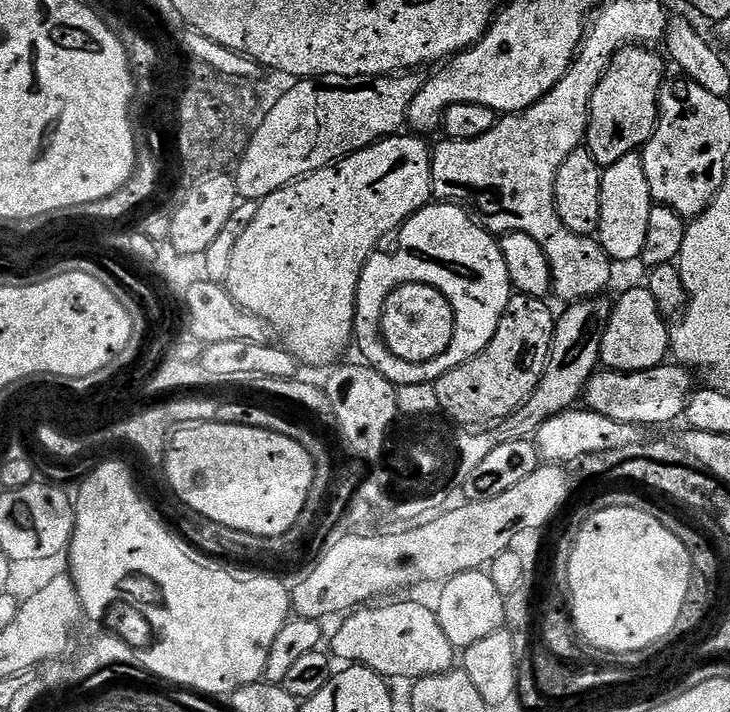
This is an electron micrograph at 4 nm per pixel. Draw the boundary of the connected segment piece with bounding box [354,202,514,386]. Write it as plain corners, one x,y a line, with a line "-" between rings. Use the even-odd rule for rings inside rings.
429,202
428,205
422,210
415,212
415,214
412,215
405,224
400,225
398,231
395,233
394,241
395,240
396,245
394,245
389,252
384,252
385,250
377,250
373,252
370,259
366,262
366,266
362,270
362,274
360,275
358,290
356,291
356,327
354,329
354,344
355,347
360,347
361,354
365,356
361,357
363,357
363,359
367,361
371,367
377,368
378,371
382,373
385,378
389,380
389,382
391,382
391,384
395,384
397,386
403,386
405,384
431,384
442,374
446,374
450,370
454,370
454,366
462,366
462,362
466,362
470,358
474,358
479,354
479,352
488,348
488,343
490,343
490,341
494,338
494,334
498,330
498,322
502,322
506,306
510,303
510,301
512,301
514,295
512,279
506,270
506,258
500,249
500,240
497,239
493,233
489,232
488,229
480,223
479,219
477,219
477,217
473,215
467,207
461,206
459,203
-
414,282
418,282
419,284
428,283
430,285
444,288
444,293
448,295
452,301
452,305
454,306
455,329
454,334
452,335
451,345
448,349
446,349
446,351
444,351
444,353
441,354
439,358
434,358
430,362
425,363
407,363
405,360
401,359
399,355
392,356
389,347
386,346
386,338
384,337
389,333
389,324
392,322
392,313
394,310
393,301
395,301
398,293
400,292
401,286
409,285

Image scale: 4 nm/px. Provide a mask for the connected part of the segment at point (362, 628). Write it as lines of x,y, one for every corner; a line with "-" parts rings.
408,600
405,604
400,602
384,602
379,606
364,606
351,614
345,615
339,621
340,629
332,636
332,648
330,652
337,661
347,662
349,665
362,664
365,668
374,670
379,676
391,678
393,676
405,676
413,682
422,676
433,676
443,672
453,671
455,662
458,660
458,650
446,638
446,633
438,622
435,611
424,604
415,604

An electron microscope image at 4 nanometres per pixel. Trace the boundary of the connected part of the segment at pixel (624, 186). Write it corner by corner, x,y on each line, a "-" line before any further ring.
631,152
626,154
626,158
618,158
618,162
603,169
603,173
602,218
598,233
600,246
613,262
639,261
644,254
646,229
650,222
650,210
654,206
650,182
644,169
644,157
640,152

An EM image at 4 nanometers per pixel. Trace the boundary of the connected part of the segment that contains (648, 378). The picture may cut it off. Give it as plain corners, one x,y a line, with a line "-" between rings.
665,362
656,368
641,372
598,370
588,380
582,400
589,409
618,423
641,426
672,424
676,419
679,421
683,417
688,399
692,397
692,376
693,373
689,369
675,362

